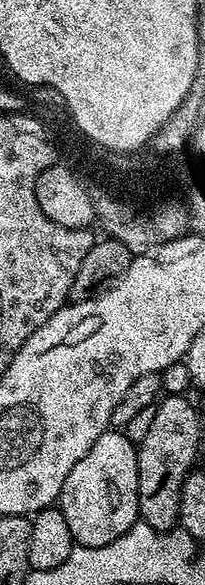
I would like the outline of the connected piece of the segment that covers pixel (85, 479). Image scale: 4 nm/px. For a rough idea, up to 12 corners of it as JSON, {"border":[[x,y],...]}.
{"border":[[110,430],[71,466],[59,507],[74,545],[138,523],[137,445]]}

